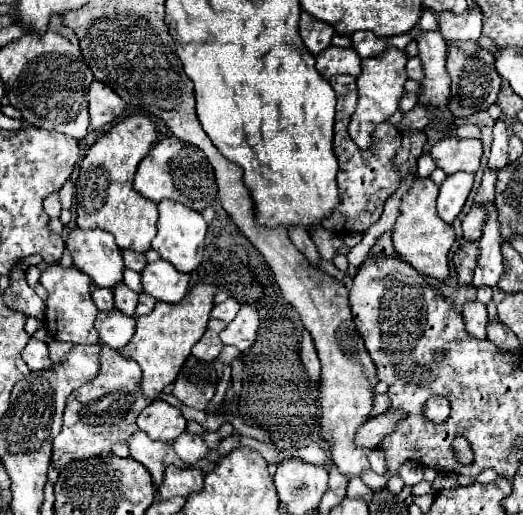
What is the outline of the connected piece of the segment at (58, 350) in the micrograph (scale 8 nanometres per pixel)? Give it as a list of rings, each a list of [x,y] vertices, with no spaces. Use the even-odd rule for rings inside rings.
[[[57,339],[49,341],[49,357],[51,357],[51,361],[53,361],[55,365],[59,365],[59,363],[61,363],[61,357],[63,357],[71,347],[73,347],[71,343],[63,343],[63,341],[57,341]]]

